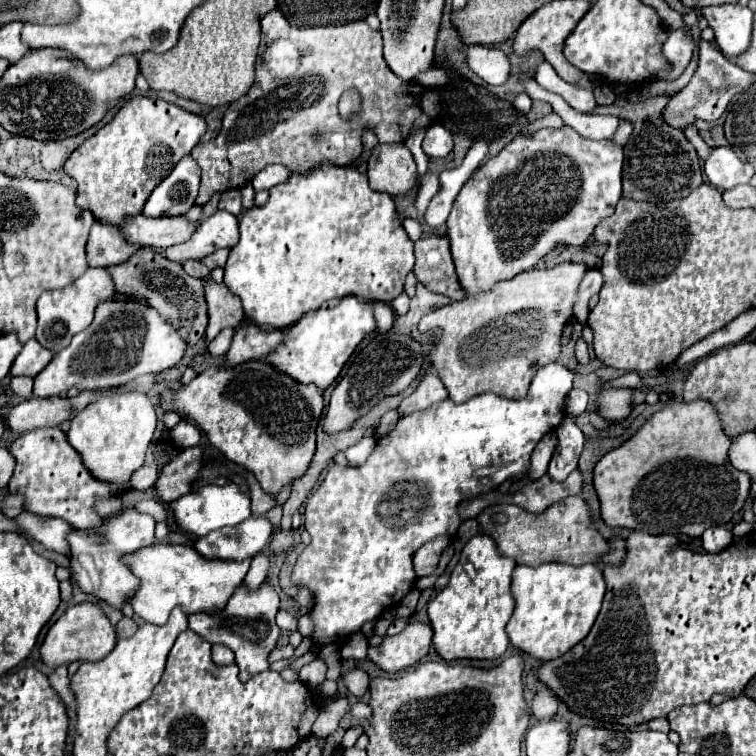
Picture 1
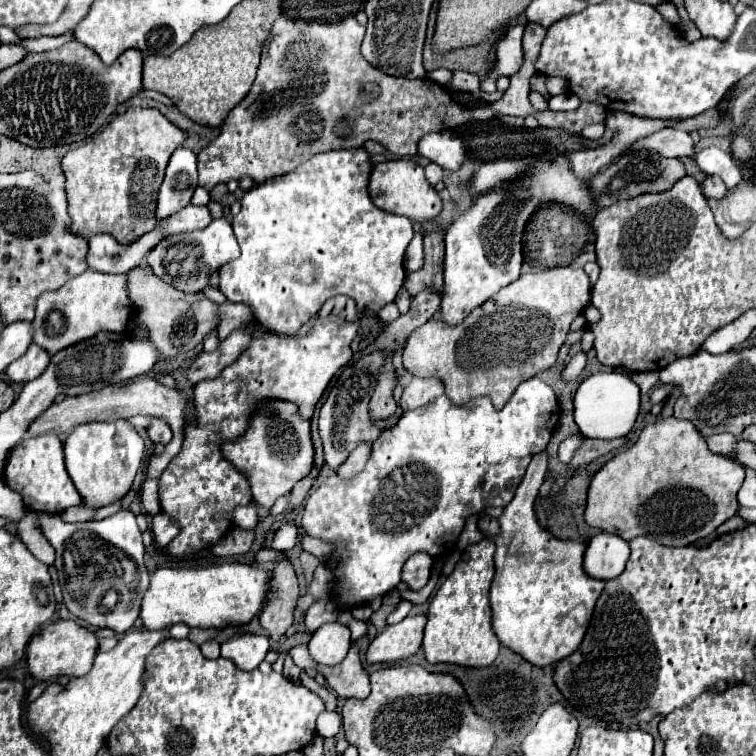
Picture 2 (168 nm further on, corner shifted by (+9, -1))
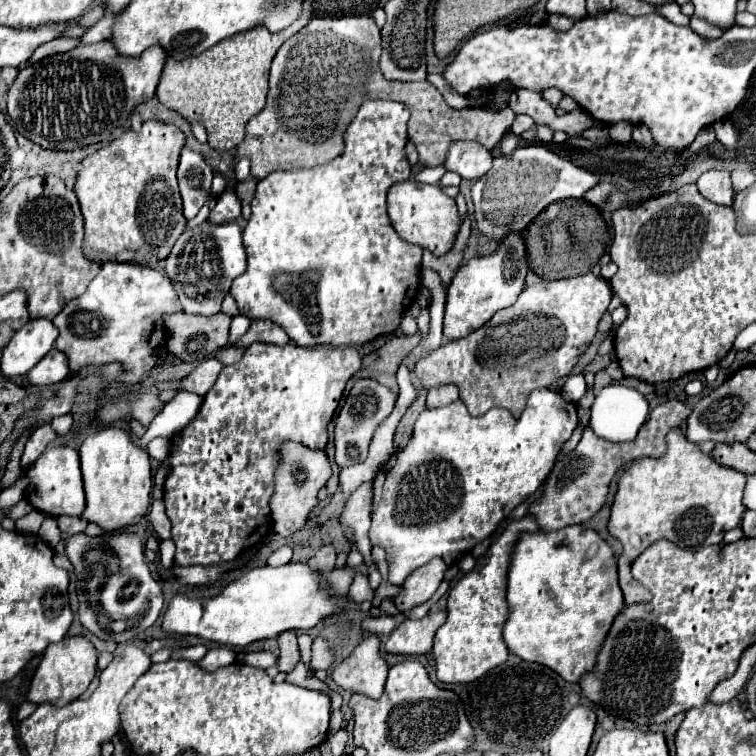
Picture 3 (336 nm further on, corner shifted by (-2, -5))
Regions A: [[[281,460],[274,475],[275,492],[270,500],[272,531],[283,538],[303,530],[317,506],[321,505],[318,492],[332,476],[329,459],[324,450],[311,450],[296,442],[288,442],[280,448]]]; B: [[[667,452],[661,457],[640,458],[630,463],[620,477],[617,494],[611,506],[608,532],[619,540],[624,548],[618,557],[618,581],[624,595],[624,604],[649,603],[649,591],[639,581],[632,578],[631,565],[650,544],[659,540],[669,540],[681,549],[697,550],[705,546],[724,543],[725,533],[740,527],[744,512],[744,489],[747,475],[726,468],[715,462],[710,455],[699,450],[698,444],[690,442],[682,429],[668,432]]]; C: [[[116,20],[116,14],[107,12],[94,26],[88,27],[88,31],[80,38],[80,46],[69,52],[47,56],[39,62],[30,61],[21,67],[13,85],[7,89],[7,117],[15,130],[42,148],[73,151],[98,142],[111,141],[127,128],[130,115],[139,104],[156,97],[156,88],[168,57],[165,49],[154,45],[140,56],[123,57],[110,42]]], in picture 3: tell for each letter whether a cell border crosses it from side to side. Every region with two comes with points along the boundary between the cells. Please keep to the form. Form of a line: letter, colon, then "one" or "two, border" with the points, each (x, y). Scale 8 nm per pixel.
A: one
B: one
C: two, border (109, 40), (105, 39), (95, 43), (83, 43), (80, 45)

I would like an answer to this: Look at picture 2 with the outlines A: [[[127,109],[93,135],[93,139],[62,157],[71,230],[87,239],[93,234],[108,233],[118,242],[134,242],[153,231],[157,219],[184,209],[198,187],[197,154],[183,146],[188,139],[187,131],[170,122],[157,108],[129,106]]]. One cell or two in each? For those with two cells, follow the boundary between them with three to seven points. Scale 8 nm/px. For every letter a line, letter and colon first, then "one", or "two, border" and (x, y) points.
A: two, border (182, 146), (178, 147), (167, 161), (164, 175), (156, 194), (154, 208), (156, 219)

